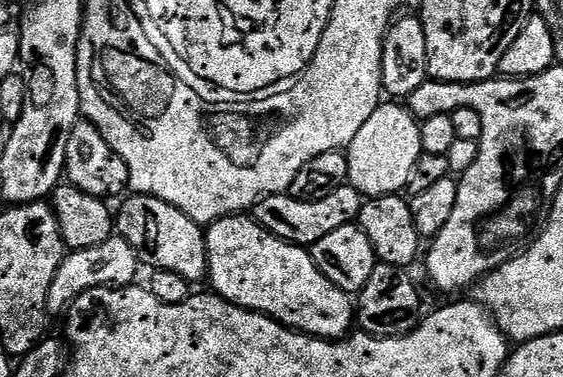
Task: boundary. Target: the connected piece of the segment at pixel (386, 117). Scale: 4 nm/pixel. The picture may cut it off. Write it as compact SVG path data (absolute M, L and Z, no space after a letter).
M397 102L382 103L363 122L359 134L349 144L347 155L347 170L349 182L355 190L359 190L362 196L372 198L374 196L391 196L408 189L411 170L415 170L415 162L421 157L421 125L416 116L408 107Z

